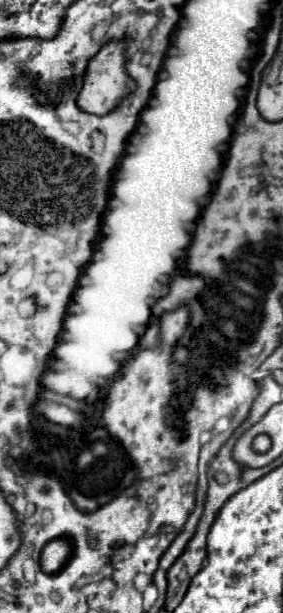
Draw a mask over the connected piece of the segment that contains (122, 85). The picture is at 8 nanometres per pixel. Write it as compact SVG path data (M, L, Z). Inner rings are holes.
M111 41L105 47L101 47L101 51L97 53L97 57L93 57L89 61L89 71L85 75L85 83L83 89L77 97L77 105L93 115L105 115L111 109L115 109L121 101L121 97L131 91L135 85L133 81L125 75L125 41Z

